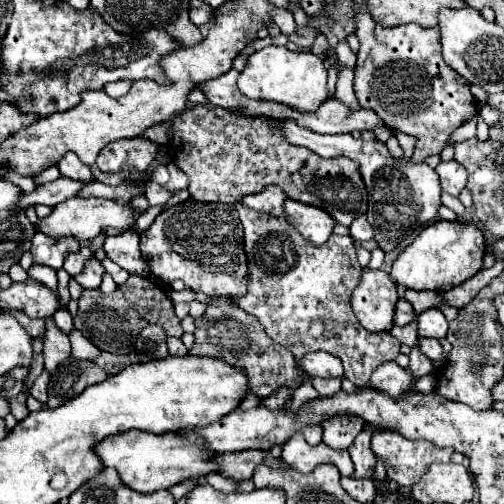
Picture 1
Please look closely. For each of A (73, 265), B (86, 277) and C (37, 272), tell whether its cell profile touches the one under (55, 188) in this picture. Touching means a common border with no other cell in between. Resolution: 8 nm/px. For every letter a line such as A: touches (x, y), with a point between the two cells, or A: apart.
A: apart
B: apart
C: apart

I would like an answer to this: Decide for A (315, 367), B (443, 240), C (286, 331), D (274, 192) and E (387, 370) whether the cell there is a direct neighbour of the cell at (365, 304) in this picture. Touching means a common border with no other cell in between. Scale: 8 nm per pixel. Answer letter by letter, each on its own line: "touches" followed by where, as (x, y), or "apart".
A: apart
B: touches (392, 279)
C: touches (354, 312)
D: apart
E: apart

